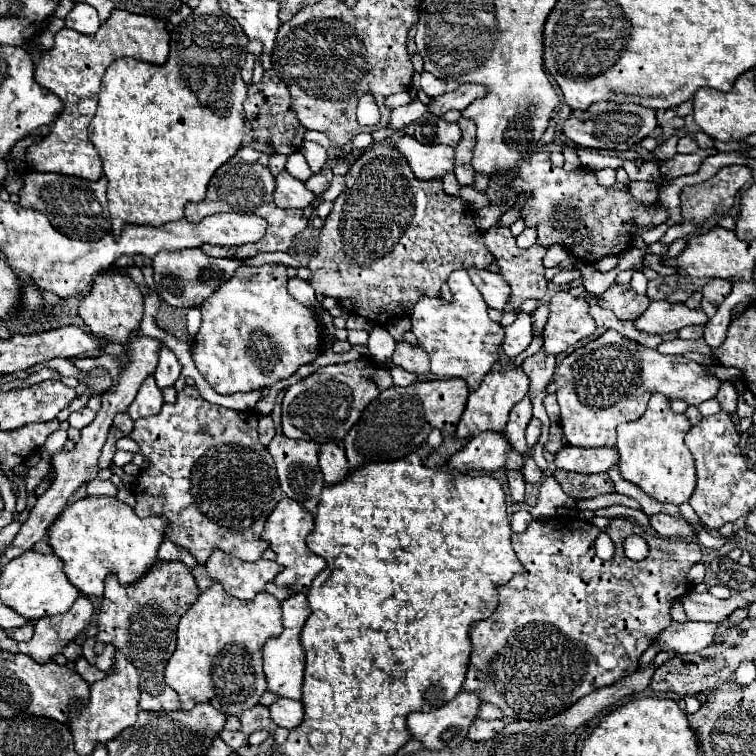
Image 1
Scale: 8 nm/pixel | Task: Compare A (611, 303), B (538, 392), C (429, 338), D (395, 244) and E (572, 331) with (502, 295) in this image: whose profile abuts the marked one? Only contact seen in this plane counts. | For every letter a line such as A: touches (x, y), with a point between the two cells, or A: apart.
A: apart
B: apart
C: touches (477, 288)
D: touches (477, 268)
E: apart

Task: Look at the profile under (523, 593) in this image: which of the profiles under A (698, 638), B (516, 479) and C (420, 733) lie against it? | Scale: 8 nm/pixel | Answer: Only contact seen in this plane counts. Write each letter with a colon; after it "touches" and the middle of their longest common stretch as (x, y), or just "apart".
A: touches (662, 631)
B: apart
C: touches (473, 692)

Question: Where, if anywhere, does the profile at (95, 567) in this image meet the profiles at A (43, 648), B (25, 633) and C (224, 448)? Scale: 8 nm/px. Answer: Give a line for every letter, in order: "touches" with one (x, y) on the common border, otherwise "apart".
A: touches (86, 596)
B: apart
C: touches (152, 515)

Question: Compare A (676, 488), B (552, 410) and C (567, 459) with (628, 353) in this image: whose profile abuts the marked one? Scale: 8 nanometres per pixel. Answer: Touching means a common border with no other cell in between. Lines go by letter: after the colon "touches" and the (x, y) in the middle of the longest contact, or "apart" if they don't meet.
A: touches (642, 413)
B: touches (558, 406)
C: touches (591, 447)

